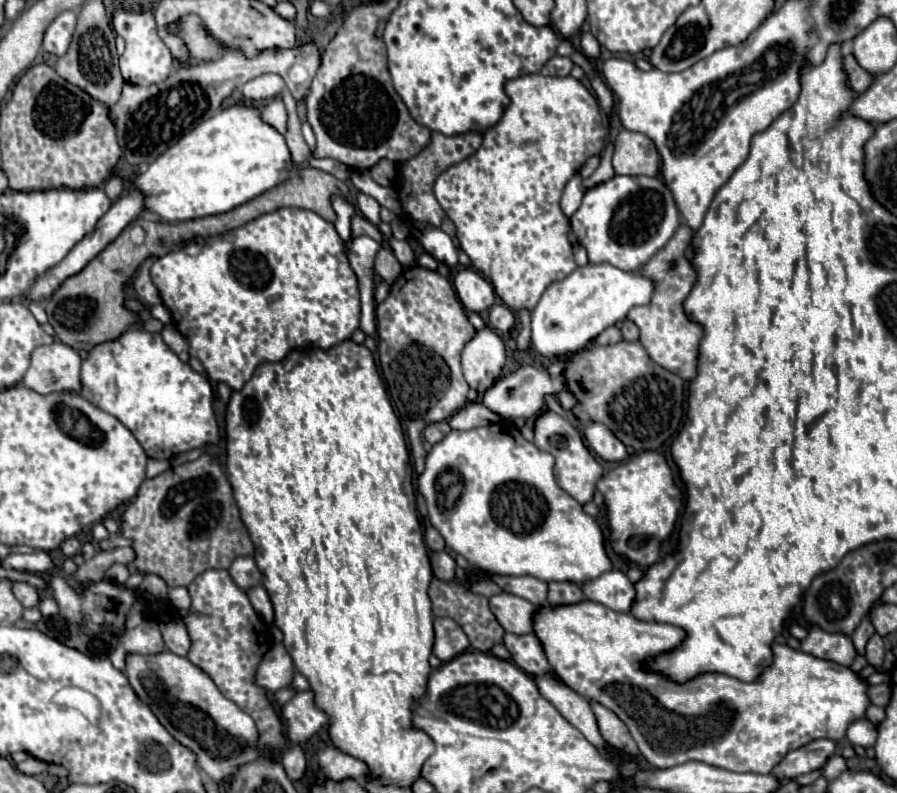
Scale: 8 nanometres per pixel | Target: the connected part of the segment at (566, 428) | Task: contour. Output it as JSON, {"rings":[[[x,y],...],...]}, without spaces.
{"rings":[[[550,409],[544,411],[534,421],[534,445],[538,449],[554,455],[554,459],[556,459],[554,475],[556,475],[556,483],[560,489],[564,489],[568,495],[572,495],[578,503],[592,501],[594,485],[602,477],[602,467],[596,463],[596,459],[584,447],[580,433],[570,425],[570,421],[566,421],[564,417],[560,417],[558,413],[554,413]]]}

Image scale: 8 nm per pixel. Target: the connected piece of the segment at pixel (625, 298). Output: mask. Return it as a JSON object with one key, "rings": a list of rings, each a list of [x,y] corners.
{"rings":[[[600,263],[600,265],[584,265],[584,267],[576,267],[566,279],[558,281],[558,283],[552,283],[538,307],[532,311],[532,347],[544,355],[544,357],[550,357],[550,359],[562,359],[574,351],[580,351],[584,347],[590,345],[590,341],[594,341],[594,337],[598,333],[602,333],[606,327],[612,327],[614,323],[618,321],[624,321],[626,319],[626,313],[636,307],[636,305],[646,305],[650,303],[650,297],[652,297],[652,283],[642,277],[640,271],[620,271],[608,263]]]}

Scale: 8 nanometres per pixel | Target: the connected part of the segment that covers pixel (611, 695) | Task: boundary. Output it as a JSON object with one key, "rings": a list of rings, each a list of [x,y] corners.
{"rings":[[[588,599],[558,607],[540,605],[534,613],[532,629],[556,675],[582,697],[614,711],[626,723],[644,759],[658,769],[674,767],[686,761],[702,761],[736,773],[772,773],[772,769],[790,751],[814,739],[844,739],[848,725],[862,719],[870,705],[866,679],[850,667],[842,667],[778,643],[772,645],[774,663],[762,671],[760,679],[754,683],[744,683],[720,673],[706,673],[684,685],[672,683],[662,675],[644,671],[642,663],[646,657],[678,647],[678,643],[686,637],[684,631],[666,623],[638,621],[630,613],[612,611]]]}

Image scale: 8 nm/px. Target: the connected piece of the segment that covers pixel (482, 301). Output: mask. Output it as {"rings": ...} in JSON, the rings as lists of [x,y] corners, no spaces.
{"rings":[[[470,267],[460,269],[456,273],[456,277],[454,277],[454,289],[456,289],[458,299],[462,301],[462,305],[468,311],[482,313],[482,311],[490,309],[492,303],[496,301],[492,285],[478,271],[474,271]]]}

